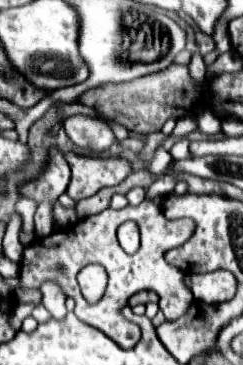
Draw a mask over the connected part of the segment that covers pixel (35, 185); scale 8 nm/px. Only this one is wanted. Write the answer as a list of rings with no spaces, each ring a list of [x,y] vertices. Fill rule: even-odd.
[[[51,150],[49,164],[43,176],[37,180],[25,184],[21,192],[37,202],[35,210],[35,234],[37,238],[45,238],[53,232],[53,220],[51,220],[51,206],[53,202],[67,190],[71,172],[67,166],[67,160],[59,150]]]

